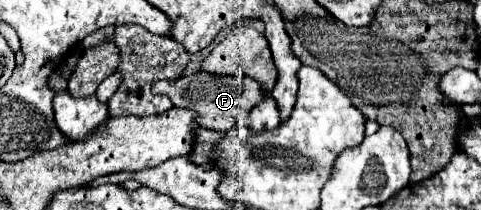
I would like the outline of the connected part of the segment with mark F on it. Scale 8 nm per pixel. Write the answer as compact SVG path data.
M199 71L191 77L181 77L179 81L157 81L155 93L165 93L171 97L175 107L191 109L195 111L197 125L213 131L229 131L235 125L245 125L247 123L247 113L257 107L261 101L267 99L267 93L261 89L261 85L251 79L243 77L243 73L237 75L213 75L207 71Z

